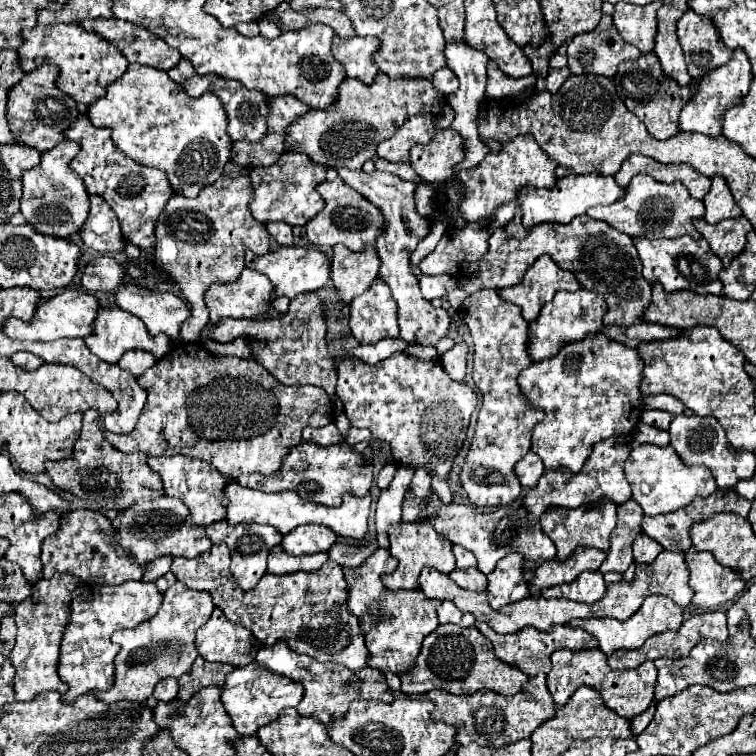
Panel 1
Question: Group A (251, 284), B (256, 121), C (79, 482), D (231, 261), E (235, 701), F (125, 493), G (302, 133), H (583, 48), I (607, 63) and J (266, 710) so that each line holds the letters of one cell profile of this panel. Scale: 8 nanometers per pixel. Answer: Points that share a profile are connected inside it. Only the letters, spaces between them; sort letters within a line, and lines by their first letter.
A
B
C F
D
E J
G
H I

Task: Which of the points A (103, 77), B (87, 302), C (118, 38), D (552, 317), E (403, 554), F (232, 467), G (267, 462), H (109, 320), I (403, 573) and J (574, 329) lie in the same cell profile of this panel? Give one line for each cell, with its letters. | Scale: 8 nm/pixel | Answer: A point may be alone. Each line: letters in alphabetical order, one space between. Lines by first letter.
A
B
C
D J
E I
F G
H

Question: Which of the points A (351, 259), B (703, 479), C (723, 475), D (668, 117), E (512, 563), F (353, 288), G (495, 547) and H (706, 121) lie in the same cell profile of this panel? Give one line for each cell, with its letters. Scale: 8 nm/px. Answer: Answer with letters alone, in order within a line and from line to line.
A F
B
C
D
E
G
H

